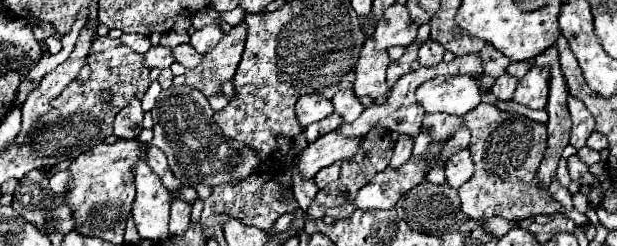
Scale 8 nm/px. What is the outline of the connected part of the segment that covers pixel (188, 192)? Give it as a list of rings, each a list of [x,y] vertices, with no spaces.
[[[187,186],[171,192],[171,198],[173,198],[173,200],[183,200],[183,202],[187,202],[187,204],[191,204],[191,206],[193,206],[193,202],[199,200],[195,188],[187,188]]]

